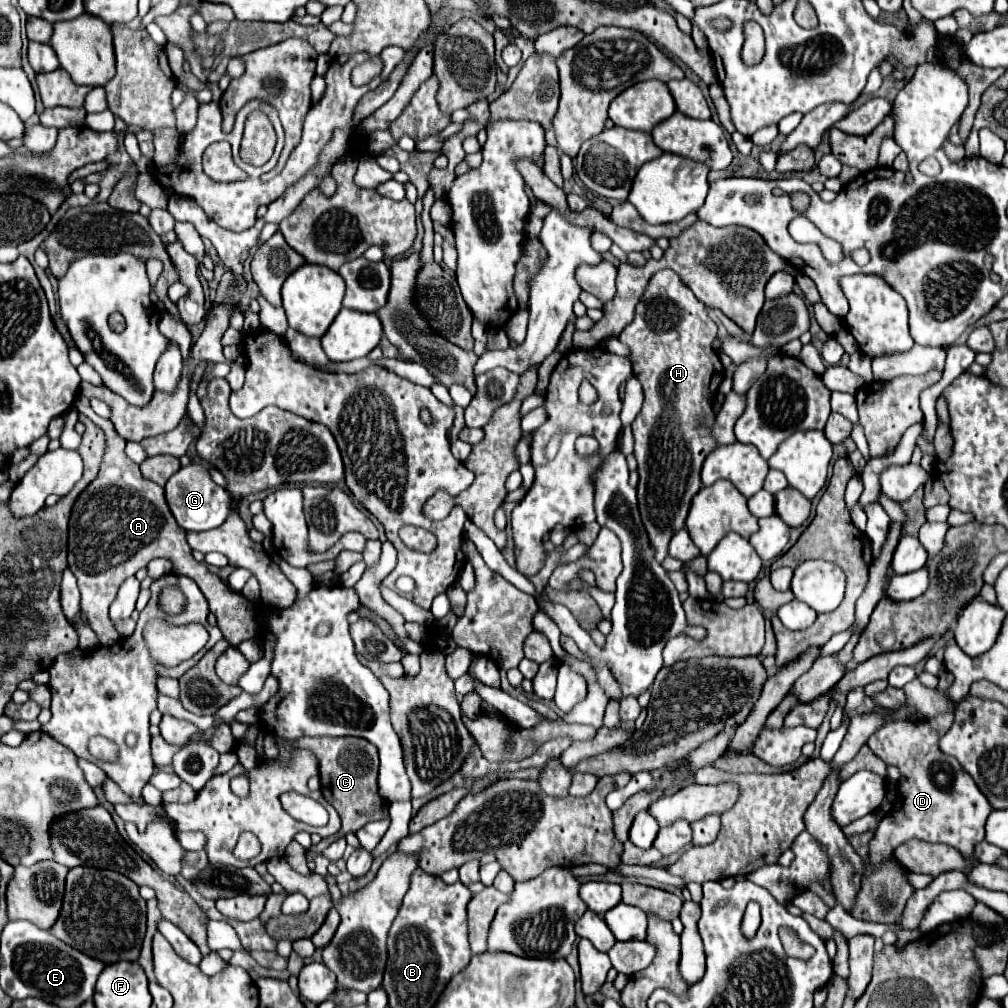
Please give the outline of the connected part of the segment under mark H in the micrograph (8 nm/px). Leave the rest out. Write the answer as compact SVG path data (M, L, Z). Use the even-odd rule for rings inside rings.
M663 269L650 279L640 303L636 305L634 321L618 335L618 339L630 347L634 375L644 387L644 407L632 423L632 433L634 433L634 455L638 459L640 473L638 505L642 523L648 531L650 545L654 545L658 563L662 563L662 559L668 555L668 543L674 537L674 533L684 527L690 501L702 487L700 469L706 455L718 447L710 433L714 423L714 417L710 417L712 401L722 381L722 363L712 347L716 331L718 327L708 317L706 305L696 299L690 287L686 287L674 271ZM698 417L710 417L710 425L698 425Z

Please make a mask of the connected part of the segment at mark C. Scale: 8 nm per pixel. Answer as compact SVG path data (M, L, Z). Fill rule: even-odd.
M300 737L294 745L302 749L310 749L320 761L320 781L322 781L322 795L324 799L338 811L342 819L342 827L336 837L344 837L346 833L356 833L370 821L386 819L388 817L388 803L378 795L378 749L360 737Z

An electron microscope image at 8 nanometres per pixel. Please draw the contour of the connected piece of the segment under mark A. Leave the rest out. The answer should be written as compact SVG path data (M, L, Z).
M79 395L76 399L75 409L86 413L106 435L106 451L100 471L96 479L76 497L68 523L68 567L78 579L78 589L82 595L80 609L86 615L88 625L94 629L100 645L114 645L120 639L108 615L108 607L114 601L120 583L126 577L136 575L136 571L146 567L154 557L170 559L174 573L186 575L198 583L200 591L210 603L210 611L218 619L224 639L238 645L244 639L258 637L256 613L244 601L244 597L232 593L218 575L210 573L206 565L194 561L192 549L186 545L186 531L178 527L166 505L164 489L144 479L138 465L126 457L126 441L118 437L112 421L98 417L87 397Z

